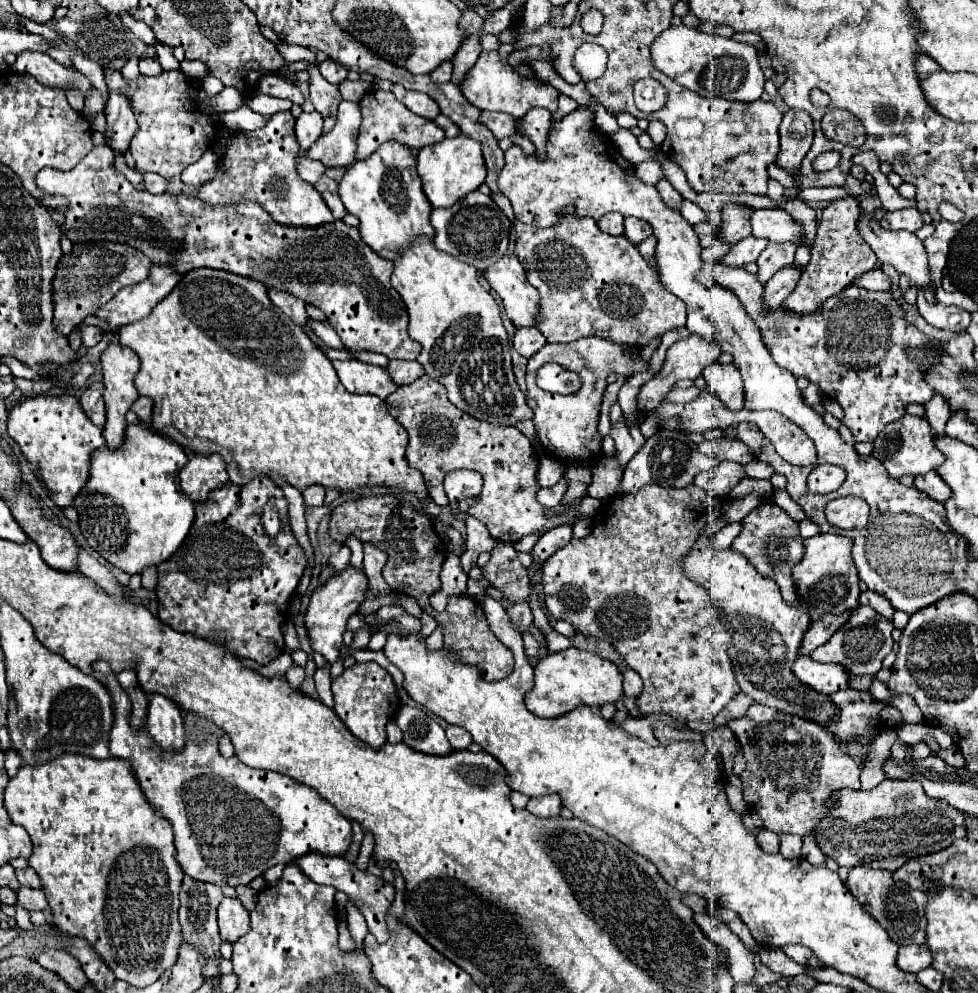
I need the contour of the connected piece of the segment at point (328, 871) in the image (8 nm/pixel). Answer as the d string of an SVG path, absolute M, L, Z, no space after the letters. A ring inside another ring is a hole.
M302 855L300 859L296 859L296 863L300 863L300 867L304 867L304 873L318 885L330 885L338 891L344 891L348 895L348 899L360 909L360 913L366 917L368 931L377 939L378 943L385 943L390 933L387 929L385 917L390 909L390 905L394 903L394 887L390 883L386 883L382 877L374 877L368 871L360 871L356 867L356 863L350 863L346 859L336 859L336 857L328 857L328 855Z

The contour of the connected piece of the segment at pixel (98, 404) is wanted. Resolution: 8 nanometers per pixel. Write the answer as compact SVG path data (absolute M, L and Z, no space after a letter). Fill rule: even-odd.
M92 383L80 397L80 405L82 405L82 411L86 413L86 417L98 425L98 427L104 427L106 423L106 409L104 409L104 399L102 399L102 391L104 391L104 385L102 383Z

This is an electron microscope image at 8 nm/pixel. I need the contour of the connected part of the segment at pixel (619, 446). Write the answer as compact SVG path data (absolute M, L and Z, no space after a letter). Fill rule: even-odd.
M618 423L616 427L612 427L612 439L616 443L616 455L614 459L626 467L630 463L630 459L642 449L642 445L646 443L646 439L642 437L638 427L630 427L628 423Z

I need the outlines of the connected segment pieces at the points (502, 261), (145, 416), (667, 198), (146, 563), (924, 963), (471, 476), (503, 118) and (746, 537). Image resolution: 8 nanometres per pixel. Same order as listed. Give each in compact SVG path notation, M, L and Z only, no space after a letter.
M502 255L492 267L484 271L484 277L504 301L506 315L516 327L536 325L532 319L536 317L538 291L526 281L526 271L516 255Z
M140 397L140 399L132 405L132 411L140 417L140 421L150 423L150 417L152 417L152 407L154 407L154 401L152 401L150 397Z
M662 179L658 185L656 185L656 189L658 189L658 193L660 193L660 197L662 197L662 201L670 207L670 209L674 209L674 211L680 211L680 205L682 205L682 195L666 181L666 179Z
M142 425L128 427L128 443L120 451L96 451L90 483L74 499L80 515L78 525L88 545L128 575L170 559L194 523L194 501L188 499L178 481L178 471L186 461L188 455L178 443Z
M916 943L900 947L898 959L896 959L896 965L908 973L918 973L918 971L930 967L930 963L932 963L930 947L928 945L916 945Z
M460 469L460 471L452 471L444 477L444 491L448 495L448 499L460 501L464 497L474 497L482 491L482 479L480 473L476 471L468 471L468 469Z
M482 111L480 115L482 123L496 135L496 139L512 137L518 135L518 119L514 119L508 113L498 113L498 111Z
M764 501L760 503L756 509L752 509L742 521L742 531L740 535L732 541L730 549L736 553L742 553L756 569L760 575L774 579L782 591L784 601L804 613L810 613L812 609L804 603L802 595L798 593L798 585L794 581L794 567L800 563L802 555L804 555L804 537L800 535L800 527L798 521L794 521L782 507L778 507L772 501Z

